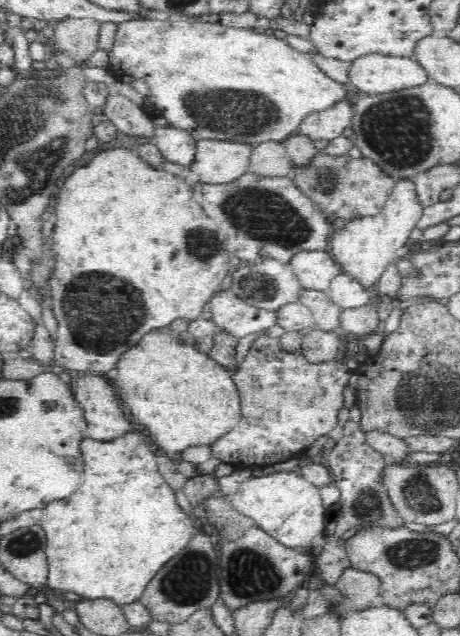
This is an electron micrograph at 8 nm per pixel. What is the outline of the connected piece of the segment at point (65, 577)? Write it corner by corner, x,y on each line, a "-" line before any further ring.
130,430
120,435
118,438
113,438
110,441
99,441
92,437
82,437
77,444
81,460
84,460
82,466
82,478
80,486
76,487
71,493
62,497
62,500
52,500
44,506
42,512
42,520
40,526
44,528
46,534
46,548
44,550
45,560
48,566
47,585
56,590
64,592
75,592
86,599
110,599
117,605
128,604
129,602
136,601
142,594
146,582
150,582
152,576
156,576
156,570
168,560
174,558
174,554
180,550
180,546
186,546
190,542
190,536
194,536
197,531
194,520
190,514
186,514
176,502
174,490
166,483
157,468
156,454
150,451
148,444
144,442
144,434
136,430

